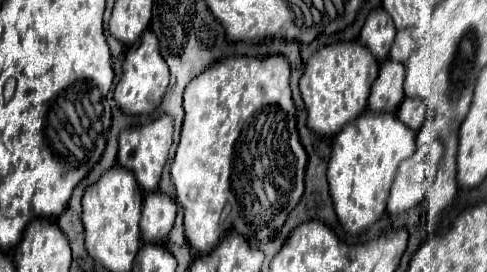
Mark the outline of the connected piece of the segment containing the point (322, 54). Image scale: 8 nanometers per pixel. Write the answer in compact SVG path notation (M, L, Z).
M337 42L321 46L305 64L299 80L301 98L307 108L307 126L321 136L335 136L347 120L353 120L367 108L371 84L379 72L379 62L371 56L371 50L359 42Z

